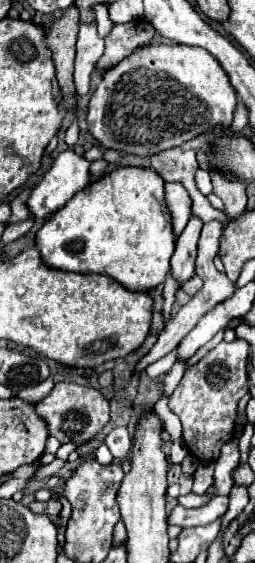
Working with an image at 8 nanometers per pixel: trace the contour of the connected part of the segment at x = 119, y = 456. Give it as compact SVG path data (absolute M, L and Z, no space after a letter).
M116 427L114 431L108 433L106 437L106 447L110 449L114 461L122 461L128 457L128 449L130 449L130 437L128 437L128 431L126 427Z

